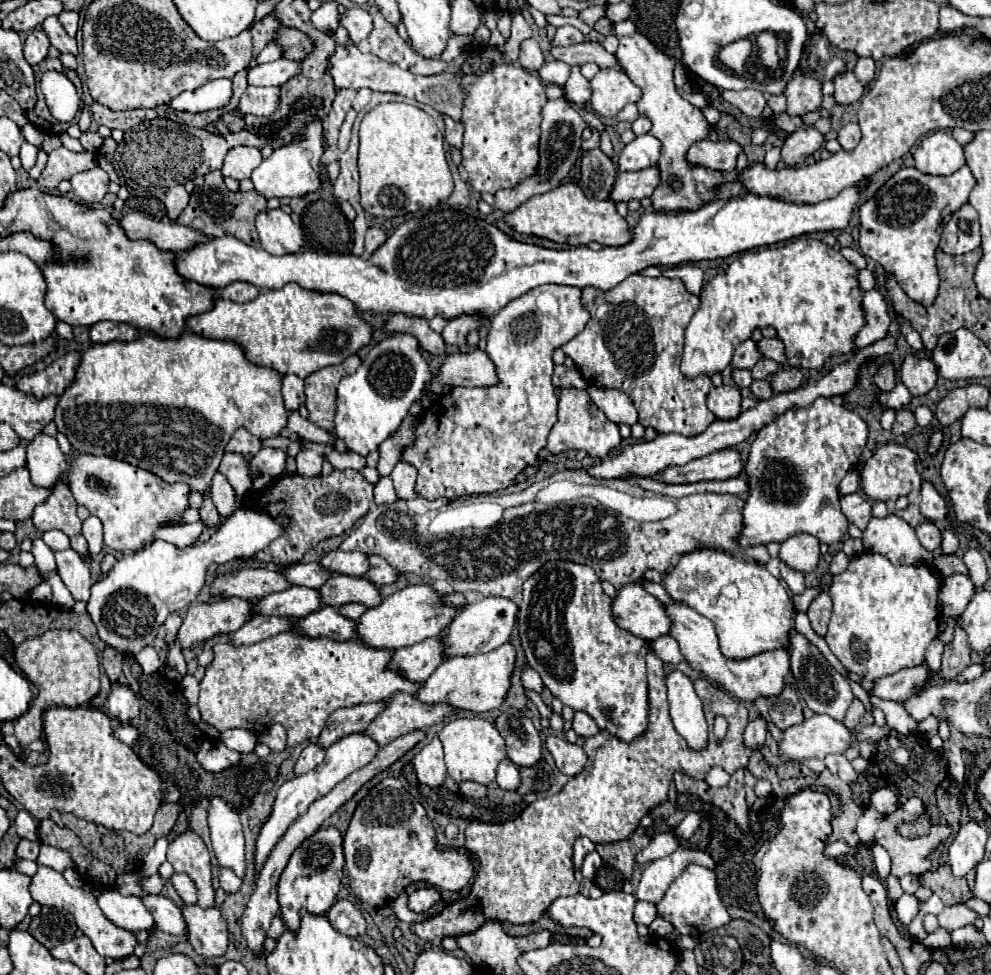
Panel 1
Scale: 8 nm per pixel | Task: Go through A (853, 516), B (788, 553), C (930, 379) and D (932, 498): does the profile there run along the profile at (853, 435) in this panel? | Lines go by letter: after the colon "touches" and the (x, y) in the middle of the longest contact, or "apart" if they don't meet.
A: touches (842, 511)
B: touches (801, 532)
C: apart
D: apart

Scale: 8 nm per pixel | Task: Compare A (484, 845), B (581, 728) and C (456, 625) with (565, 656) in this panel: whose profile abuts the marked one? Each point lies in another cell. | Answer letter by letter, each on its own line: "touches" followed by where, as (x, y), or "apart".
A: touches (647, 712)
B: touches (591, 717)
C: touches (516, 613)

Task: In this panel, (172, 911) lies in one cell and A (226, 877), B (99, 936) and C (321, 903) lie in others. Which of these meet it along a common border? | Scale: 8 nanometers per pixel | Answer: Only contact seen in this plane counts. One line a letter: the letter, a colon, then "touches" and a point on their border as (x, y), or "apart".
A: apart
B: apart
C: apart

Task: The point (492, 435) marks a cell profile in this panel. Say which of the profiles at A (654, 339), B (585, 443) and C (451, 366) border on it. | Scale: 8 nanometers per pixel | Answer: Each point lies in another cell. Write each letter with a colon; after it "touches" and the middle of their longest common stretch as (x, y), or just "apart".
A: touches (585, 324)
B: touches (557, 420)
C: touches (495, 371)

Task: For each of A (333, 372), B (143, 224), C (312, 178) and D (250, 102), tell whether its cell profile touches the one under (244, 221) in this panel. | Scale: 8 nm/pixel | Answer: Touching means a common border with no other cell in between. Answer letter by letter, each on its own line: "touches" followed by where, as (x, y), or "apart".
A: apart
B: touches (193, 227)
C: touches (260, 193)
D: apart

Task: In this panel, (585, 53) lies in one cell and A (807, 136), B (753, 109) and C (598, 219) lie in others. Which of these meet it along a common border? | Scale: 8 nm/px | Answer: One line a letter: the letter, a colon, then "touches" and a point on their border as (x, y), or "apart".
A: apart
B: apart
C: apart

